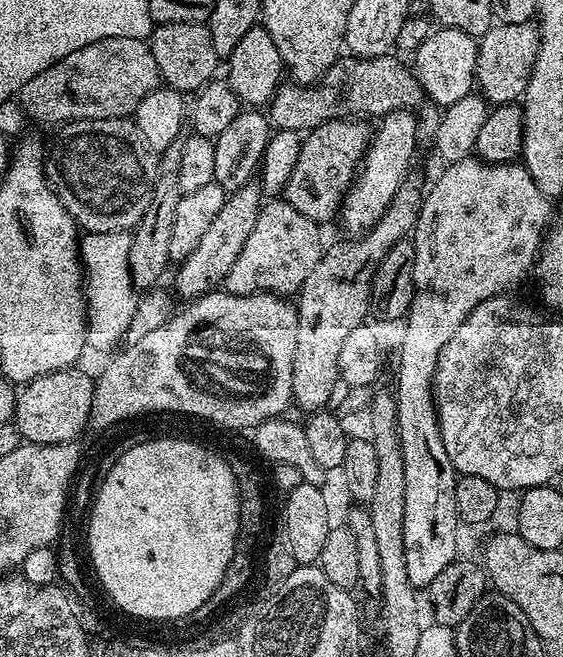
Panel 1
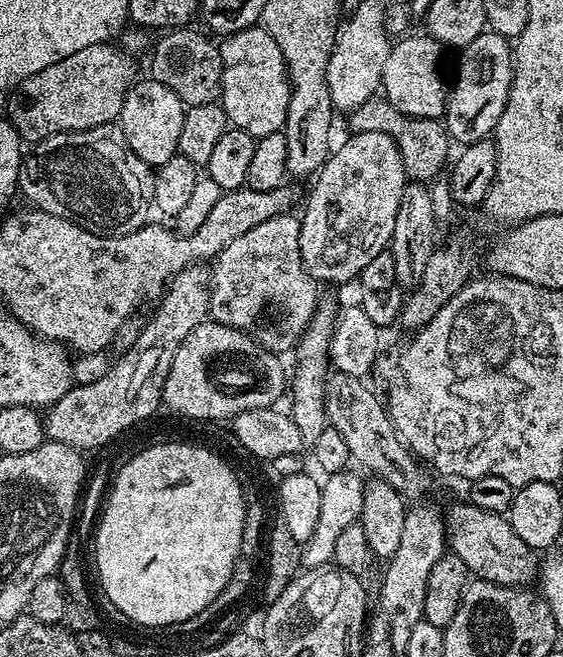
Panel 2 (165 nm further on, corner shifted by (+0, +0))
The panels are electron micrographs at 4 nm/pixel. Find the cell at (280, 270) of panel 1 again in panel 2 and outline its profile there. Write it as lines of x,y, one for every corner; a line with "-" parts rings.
289,214
261,222
222,249
210,264
209,313
218,324
251,336
267,352
291,353
318,307
318,281
306,270
300,249
300,221

